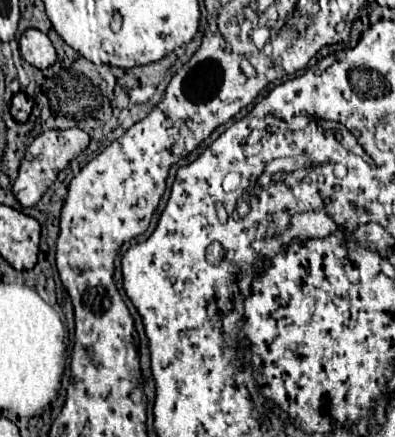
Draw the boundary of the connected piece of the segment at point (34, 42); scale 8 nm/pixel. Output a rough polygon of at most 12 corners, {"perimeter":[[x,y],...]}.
{"perimeter":[[33,28],[19,40],[23,60],[49,68],[57,60],[47,34]]}

